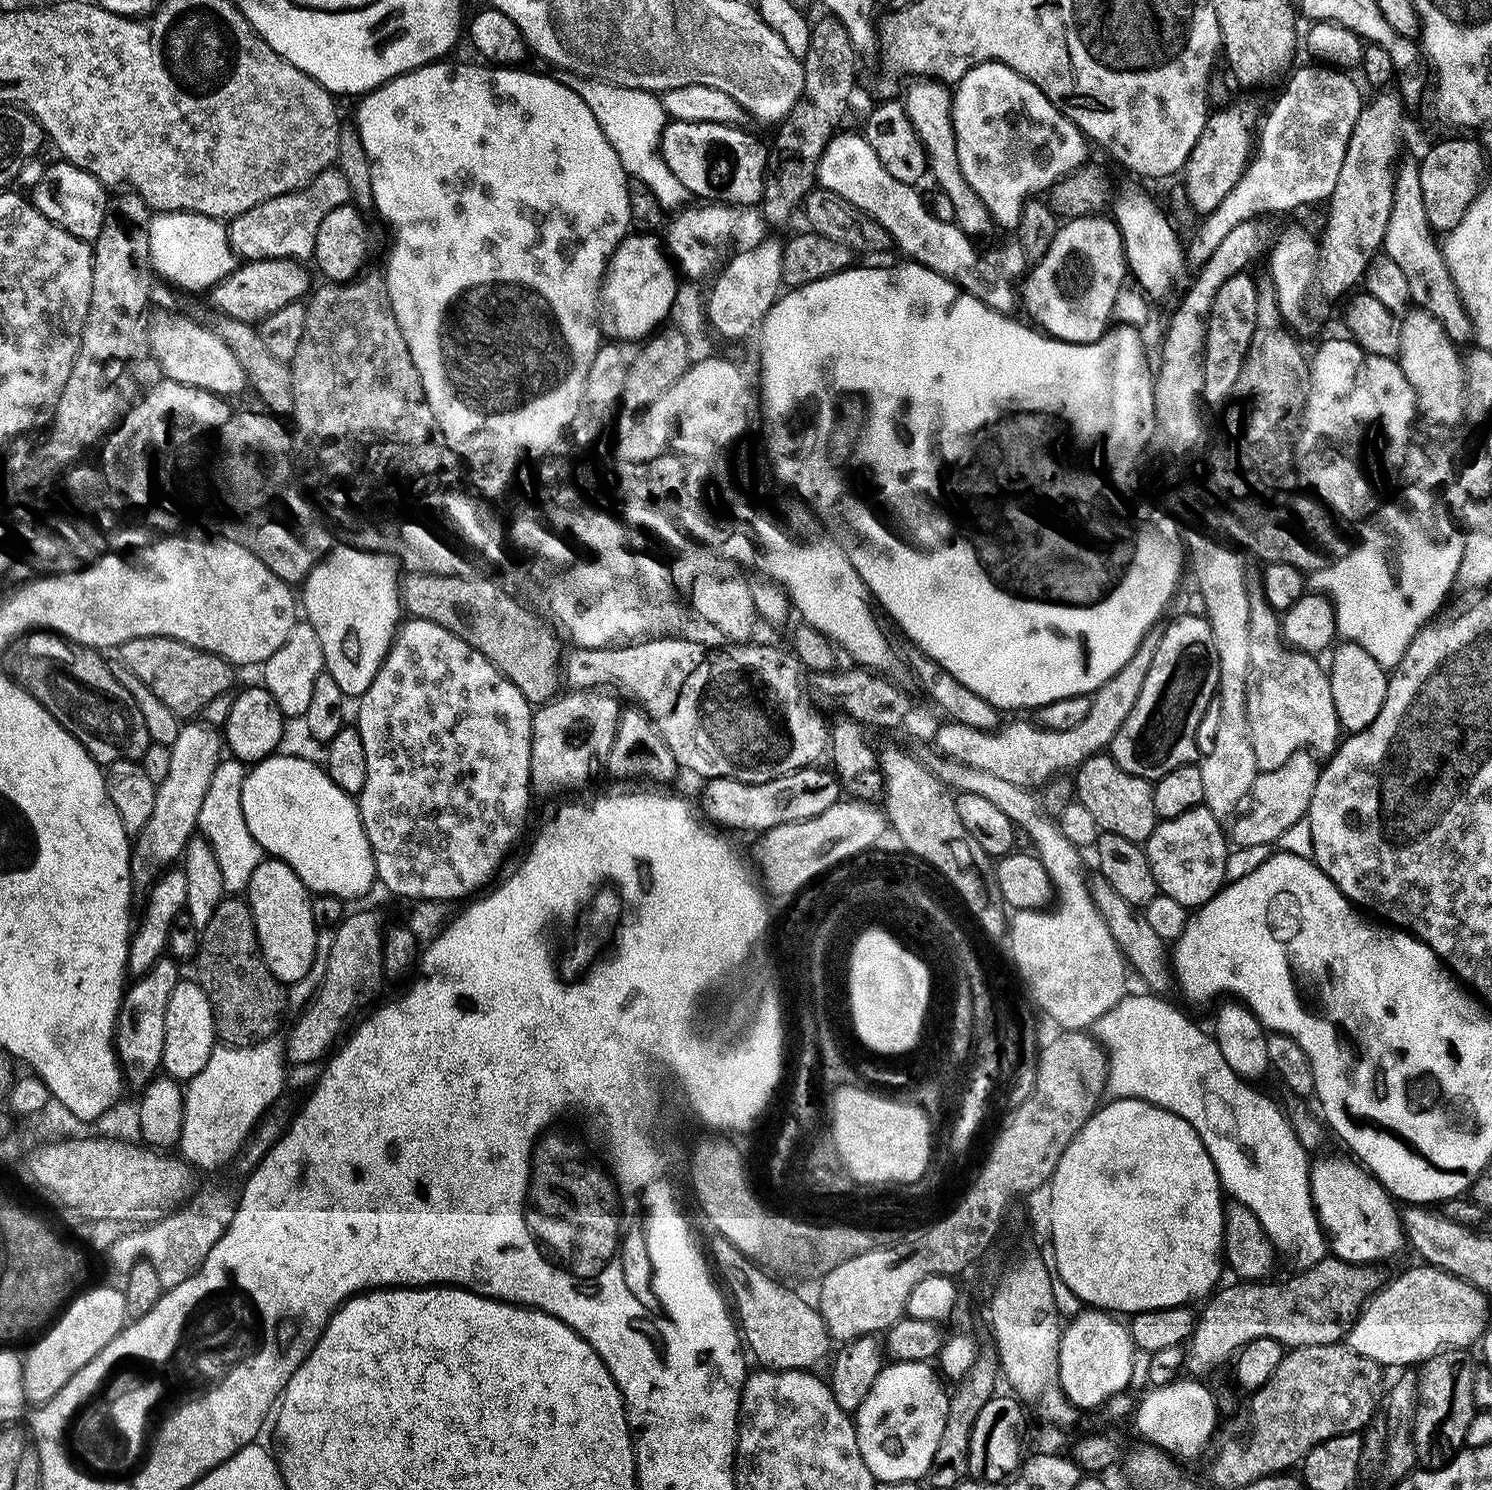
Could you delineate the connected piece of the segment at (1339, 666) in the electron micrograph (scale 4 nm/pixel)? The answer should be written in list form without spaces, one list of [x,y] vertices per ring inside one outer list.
[[[1340,642],[1331,649],[1332,665],[1326,671],[1330,682],[1330,694],[1334,698],[1334,710],[1338,714],[1338,722],[1345,733],[1366,730],[1378,718],[1378,710],[1382,710],[1382,702],[1386,702],[1389,673],[1362,646]]]

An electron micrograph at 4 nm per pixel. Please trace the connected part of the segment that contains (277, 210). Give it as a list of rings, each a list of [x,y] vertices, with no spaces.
[[[335,167],[327,168],[318,174],[305,188],[296,192],[270,198],[246,214],[236,216],[227,225],[228,241],[237,257],[249,260],[298,260],[308,262],[313,259],[316,250],[318,226],[322,218],[338,206],[349,203],[348,183]]]

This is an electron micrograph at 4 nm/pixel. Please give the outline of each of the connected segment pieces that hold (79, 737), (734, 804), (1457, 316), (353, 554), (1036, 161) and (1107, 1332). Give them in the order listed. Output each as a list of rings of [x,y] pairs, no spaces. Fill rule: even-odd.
[[[46,631],[29,632],[17,642],[26,644],[26,664],[18,676],[11,676],[15,684],[26,690],[89,752],[101,766],[119,760],[142,759],[150,743],[146,722],[138,714],[132,695],[117,680],[110,688],[100,688],[78,678],[70,666],[68,652],[62,648],[63,636]]]
[[[820,767],[799,768],[796,772],[761,784],[743,784],[730,778],[708,780],[704,788],[703,815],[713,825],[723,826],[725,829],[745,828],[748,832],[754,831],[755,828],[767,830],[786,822],[814,818],[822,814],[822,810],[830,810],[830,806],[834,806],[842,796],[836,772],[832,770],[827,772]]]
[[[1415,159],[1406,160],[1395,171],[1394,198],[1390,210],[1390,222],[1384,235],[1383,251],[1406,274],[1407,281],[1410,282],[1411,303],[1434,314],[1442,322],[1453,344],[1463,346],[1474,336],[1472,317],[1468,314],[1464,299],[1460,297],[1450,266],[1446,264],[1441,241],[1426,218],[1426,206],[1422,202],[1420,165]]]
[[[349,544],[341,548],[333,547],[320,557],[304,577],[298,600],[302,605],[303,619],[314,630],[314,634],[318,634],[318,642],[322,642],[324,671],[332,675],[334,682],[338,682],[338,690],[342,690],[345,698],[359,698],[370,682],[374,682],[374,674],[378,674],[388,648],[396,637],[396,629],[402,623],[402,605],[400,576],[396,574],[397,561],[392,561],[384,550],[369,550]]]
[[[976,64],[961,78],[952,92],[952,125],[962,178],[966,178],[970,190],[982,198],[982,206],[990,210],[992,223],[997,229],[1014,230],[1026,201],[1037,194],[1047,193],[1057,180],[1069,176],[1089,159],[1090,144],[1080,127],[1061,114],[1052,105],[1050,98],[1046,98],[1046,94],[1034,86],[1034,82],[1022,78],[1022,74],[1010,70],[1010,66],[1005,64]]]
[[[1086,1308],[1071,1317],[1063,1327],[1059,1342],[1059,1384],[1077,1409],[1103,1407],[1107,1399],[1125,1391],[1131,1382],[1132,1356],[1136,1349],[1131,1329],[1116,1320],[1111,1313],[1101,1309]]]

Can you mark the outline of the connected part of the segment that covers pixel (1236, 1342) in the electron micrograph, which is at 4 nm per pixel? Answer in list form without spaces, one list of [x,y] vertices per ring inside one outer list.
[[[1326,1256],[1320,1262],[1311,1265],[1311,1268],[1301,1275],[1282,1282],[1234,1282],[1236,1284],[1226,1288],[1221,1287],[1213,1293],[1204,1308],[1201,1307],[1197,1315],[1195,1328],[1188,1339],[1185,1349],[1184,1368],[1189,1375],[1200,1378],[1228,1358],[1233,1357],[1236,1351],[1255,1339],[1268,1337],[1279,1342],[1284,1348],[1294,1349],[1302,1346],[1318,1346],[1339,1343],[1349,1330],[1349,1324],[1360,1312],[1368,1295],[1373,1293],[1376,1282],[1372,1275],[1366,1273],[1361,1265],[1346,1263],[1333,1256]]]

